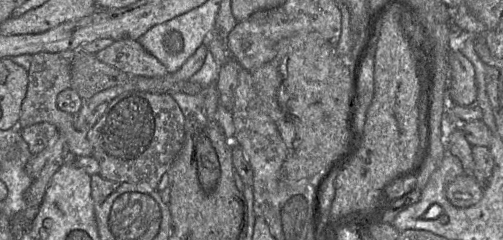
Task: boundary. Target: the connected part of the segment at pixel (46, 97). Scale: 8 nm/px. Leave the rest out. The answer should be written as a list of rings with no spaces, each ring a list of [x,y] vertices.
[[[66,50],[56,53],[39,52],[33,55],[33,60],[28,70],[27,94],[22,103],[18,127],[22,129],[41,122],[52,123],[56,126],[58,134],[65,137],[71,157],[91,156],[92,147],[87,138],[89,129],[77,128],[77,114],[65,112],[57,105],[58,95],[71,87],[72,62],[75,54],[76,51],[74,50]]]

